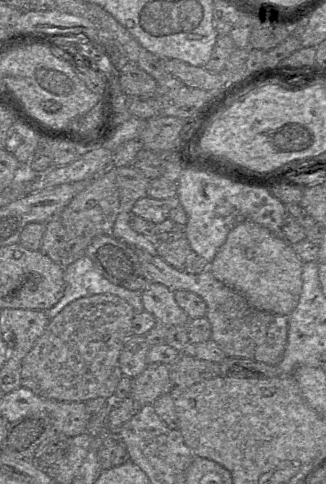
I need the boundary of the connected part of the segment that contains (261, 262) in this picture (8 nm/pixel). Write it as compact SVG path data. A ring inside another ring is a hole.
M252 221L236 224L208 265L208 269L217 280L241 293L251 306L281 316L288 316L298 304L302 292L302 267L303 262L295 253L294 247L283 236L276 236Z

